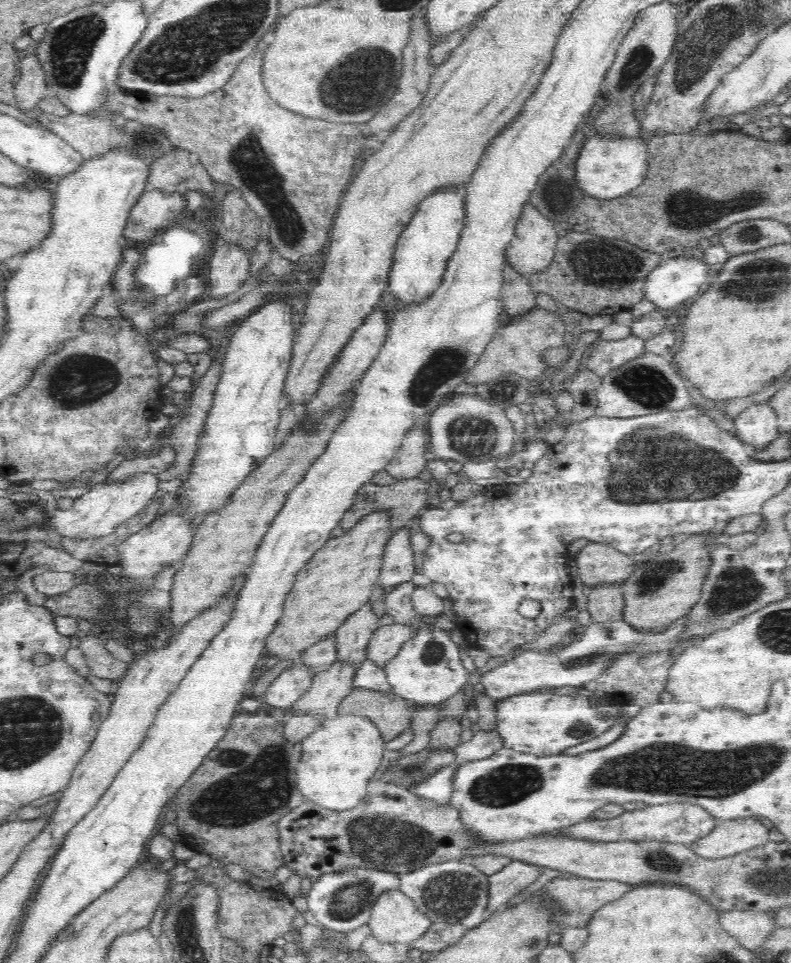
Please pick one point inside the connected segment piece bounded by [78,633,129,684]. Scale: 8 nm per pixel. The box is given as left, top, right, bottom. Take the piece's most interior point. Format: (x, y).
(101, 663)

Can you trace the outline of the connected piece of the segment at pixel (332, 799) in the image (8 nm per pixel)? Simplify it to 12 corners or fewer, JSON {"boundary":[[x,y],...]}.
{"boundary":[[326,718],[301,742],[296,787],[354,808],[382,762],[378,727]]}

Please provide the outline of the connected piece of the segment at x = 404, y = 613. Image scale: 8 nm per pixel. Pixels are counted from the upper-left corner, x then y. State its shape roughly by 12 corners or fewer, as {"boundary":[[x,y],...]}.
{"boundary":[[410,580],[385,593],[388,618],[396,623],[421,622],[411,601],[417,586]]}

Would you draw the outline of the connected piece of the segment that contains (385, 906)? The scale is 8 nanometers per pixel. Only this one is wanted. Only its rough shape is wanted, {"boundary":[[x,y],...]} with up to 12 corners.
{"boundary":[[400,889],[374,902],[382,944],[422,938],[431,920]]}

